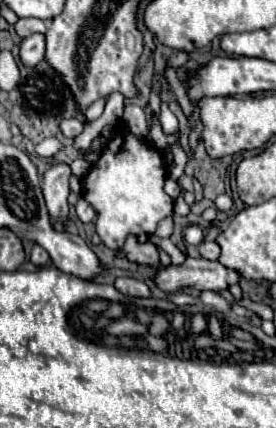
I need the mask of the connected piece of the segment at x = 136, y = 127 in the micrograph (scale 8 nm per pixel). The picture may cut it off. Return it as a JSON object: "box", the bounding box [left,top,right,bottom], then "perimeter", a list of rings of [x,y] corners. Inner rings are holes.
{"box":[121,103,147,135],"perimeter":[[[127,103],[121,119],[135,135],[147,135],[147,117],[145,117],[145,111],[139,105]]]}

